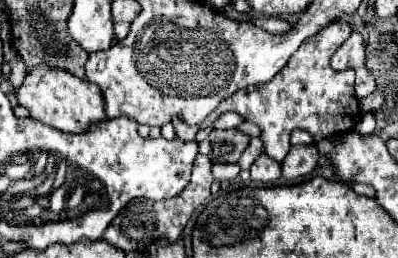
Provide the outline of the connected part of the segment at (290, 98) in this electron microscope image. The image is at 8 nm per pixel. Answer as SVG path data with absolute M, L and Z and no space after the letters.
M335 19L321 33L303 41L297 53L287 61L287 65L265 85L253 85L237 91L233 97L225 99L201 125L188 126L180 120L175 123L177 135L183 141L195 139L197 132L209 127L221 113L235 111L246 121L254 123L261 129L263 149L275 161L283 161L289 151L289 135L295 129L309 131L315 141L335 137L355 127L361 118L359 100L355 95L355 73L337 73L329 65L329 57L337 47L349 37L351 25L347 21Z

